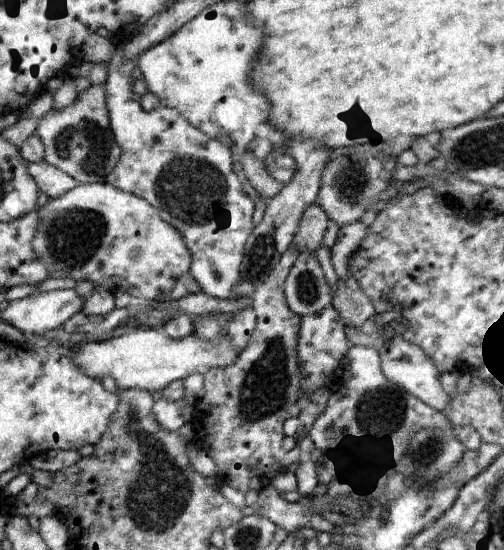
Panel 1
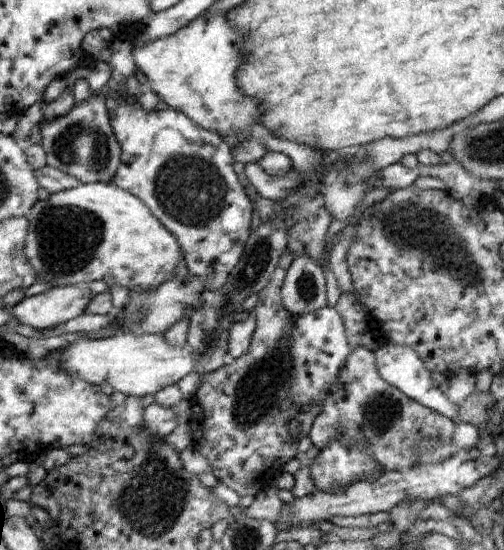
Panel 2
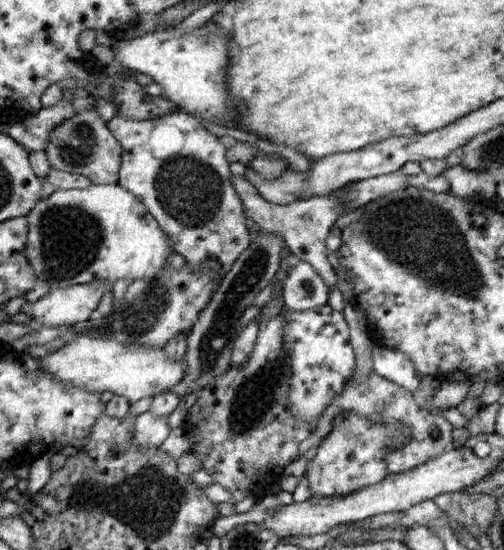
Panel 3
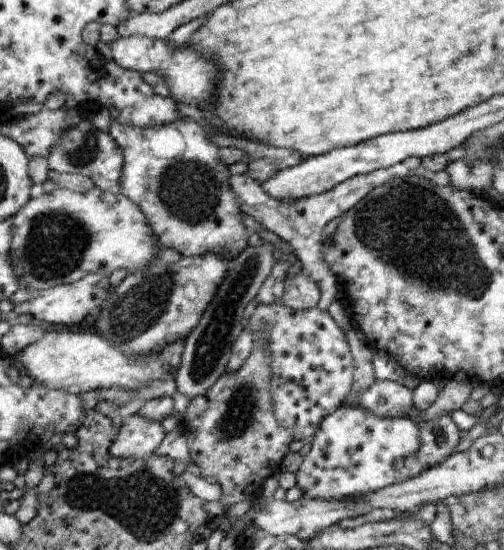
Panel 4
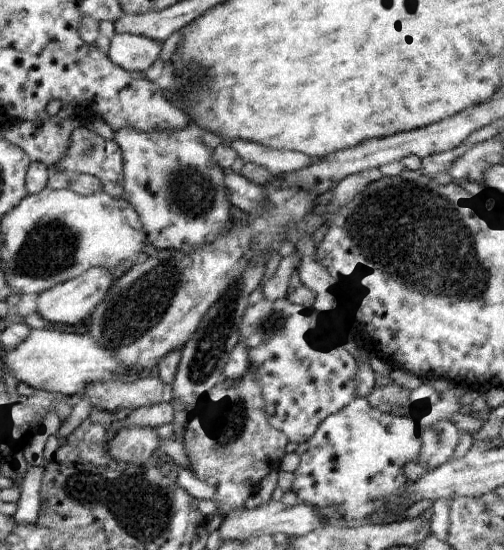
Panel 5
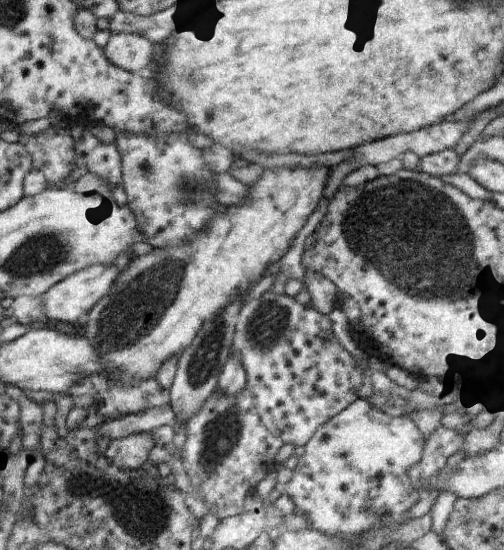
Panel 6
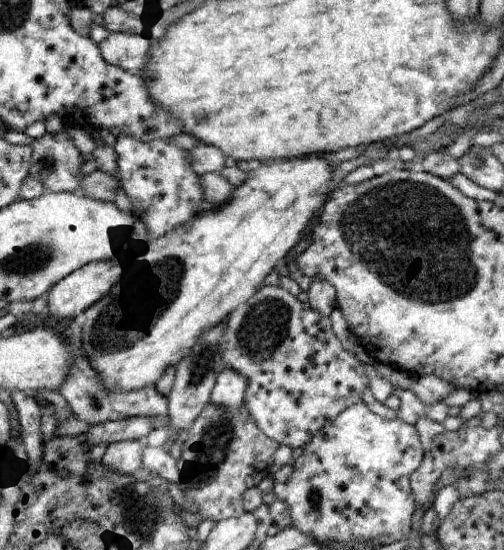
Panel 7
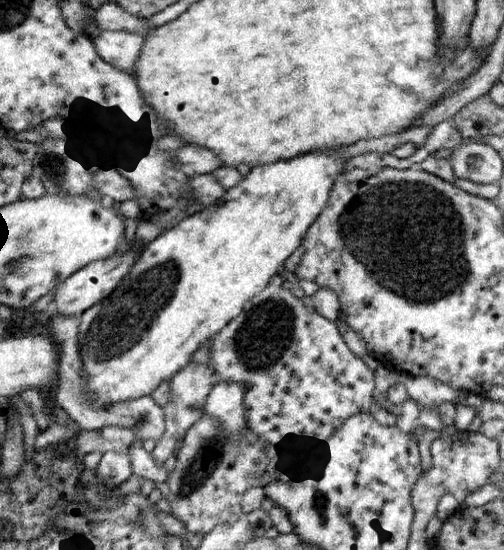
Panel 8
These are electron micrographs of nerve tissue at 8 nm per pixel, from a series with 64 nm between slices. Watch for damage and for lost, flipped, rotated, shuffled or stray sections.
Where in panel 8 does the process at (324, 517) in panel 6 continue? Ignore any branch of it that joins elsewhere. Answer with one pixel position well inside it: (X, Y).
(354, 500)

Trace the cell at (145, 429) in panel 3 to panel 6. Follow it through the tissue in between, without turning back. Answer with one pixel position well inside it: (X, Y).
(129, 453)

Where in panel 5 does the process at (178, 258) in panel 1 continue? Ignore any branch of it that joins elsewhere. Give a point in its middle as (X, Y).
(53, 236)

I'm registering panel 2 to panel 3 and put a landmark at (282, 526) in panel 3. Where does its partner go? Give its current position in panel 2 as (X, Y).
(279, 522)

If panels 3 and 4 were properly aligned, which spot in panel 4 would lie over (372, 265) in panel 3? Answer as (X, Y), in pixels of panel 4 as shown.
(372, 262)

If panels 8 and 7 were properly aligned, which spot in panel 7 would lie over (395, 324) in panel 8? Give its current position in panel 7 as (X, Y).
(393, 324)

